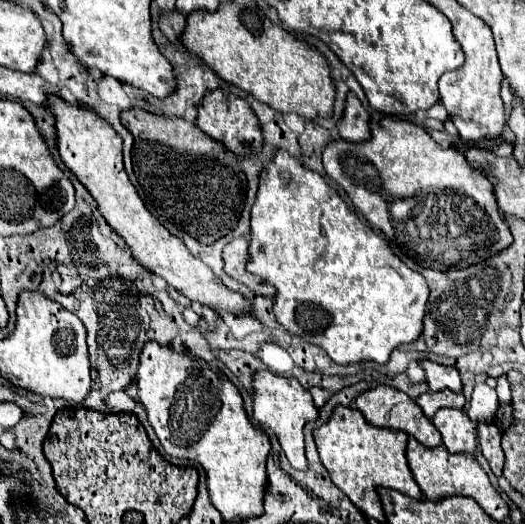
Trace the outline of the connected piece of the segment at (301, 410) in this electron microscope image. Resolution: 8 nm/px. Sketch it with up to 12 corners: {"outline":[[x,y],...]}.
{"outline":[[253,375],[253,417],[305,471],[303,425],[317,419],[295,377]]}

